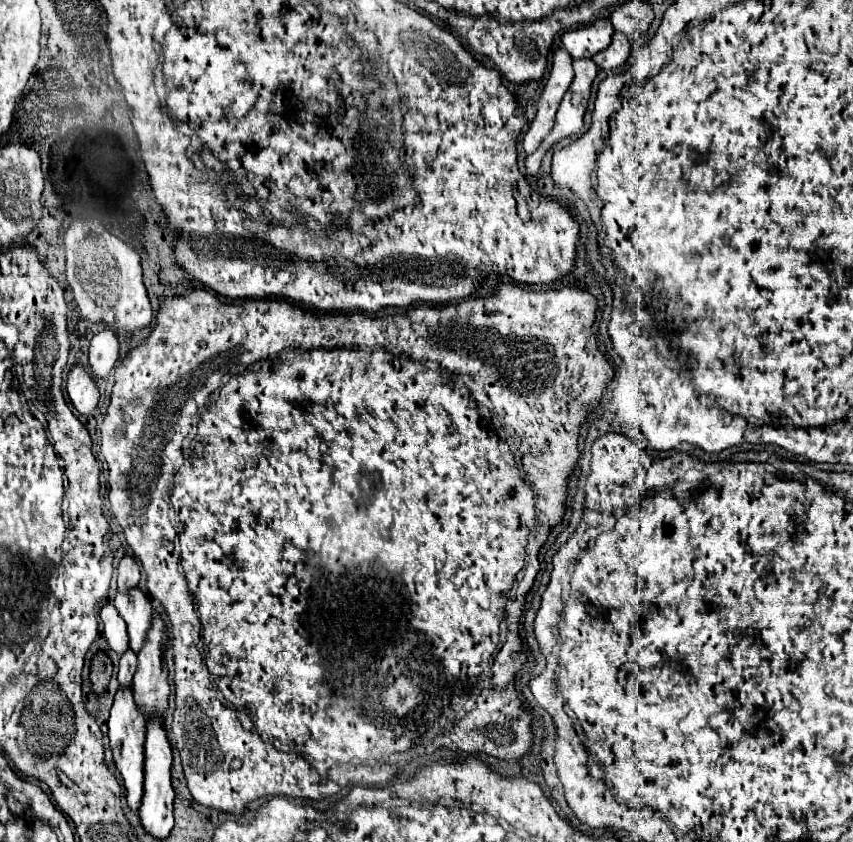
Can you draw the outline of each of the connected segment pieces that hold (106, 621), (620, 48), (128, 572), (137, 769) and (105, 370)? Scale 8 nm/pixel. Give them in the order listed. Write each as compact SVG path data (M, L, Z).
M107 603L107 605L101 607L99 617L101 617L103 625L105 625L105 627L103 627L103 635L105 635L107 643L109 643L109 647L111 647L113 651L117 651L119 655L125 653L125 649L129 647L127 625L125 625L125 621L119 617L117 609L115 609L111 603Z
M613 33L613 41L607 49L595 53L593 61L597 63L597 67L601 69L615 69L615 67L621 67L627 57L631 53L631 45L629 45L629 39L623 37L623 33Z
M123 555L121 561L119 561L119 567L117 567L117 585L121 591L127 591L135 585L139 585L139 577L141 577L141 569L139 565L135 563L135 559L131 555Z
M119 687L115 693L115 701L111 707L111 717L107 721L109 725L109 739L113 747L113 759L123 775L123 783L127 789L127 803L133 811L139 809L141 797L143 797L143 743L145 743L145 721L143 713L139 713L139 705L135 705L135 699L131 697L131 689Z
M111 329L99 331L91 339L91 347L89 347L91 371L97 377L105 379L115 369L117 361L119 361L119 343L117 343L115 331L111 331Z

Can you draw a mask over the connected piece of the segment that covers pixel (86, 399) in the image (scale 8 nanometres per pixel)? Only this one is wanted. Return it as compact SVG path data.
M81 363L73 365L67 373L67 395L73 407L83 415L91 415L99 403L99 389Z

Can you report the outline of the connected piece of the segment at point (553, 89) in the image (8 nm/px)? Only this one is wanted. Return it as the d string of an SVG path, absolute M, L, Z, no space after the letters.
M559 47L555 51L547 85L537 103L537 115L535 115L533 123L529 125L527 133L523 135L523 149L527 153L533 153L539 147L539 143L543 141L543 137L551 131L551 127L555 123L555 113L559 109L559 103L573 81L571 61L573 61L571 55L563 47Z

